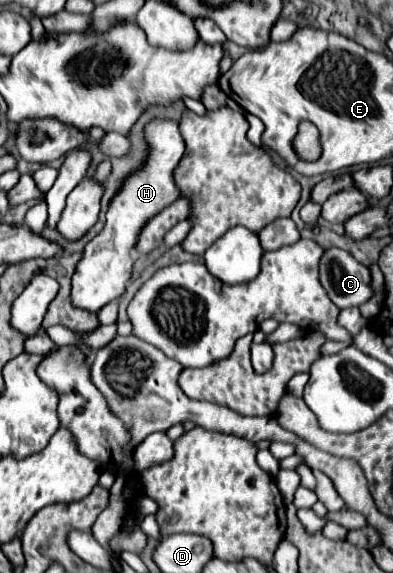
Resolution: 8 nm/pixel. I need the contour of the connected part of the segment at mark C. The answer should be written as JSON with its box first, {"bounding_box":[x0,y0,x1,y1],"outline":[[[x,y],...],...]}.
{"bounding_box":[319,247,373,307],"outline":[[[331,247],[321,259],[319,279],[329,295],[329,299],[339,307],[359,307],[373,297],[371,271],[357,263],[351,253]]]}

